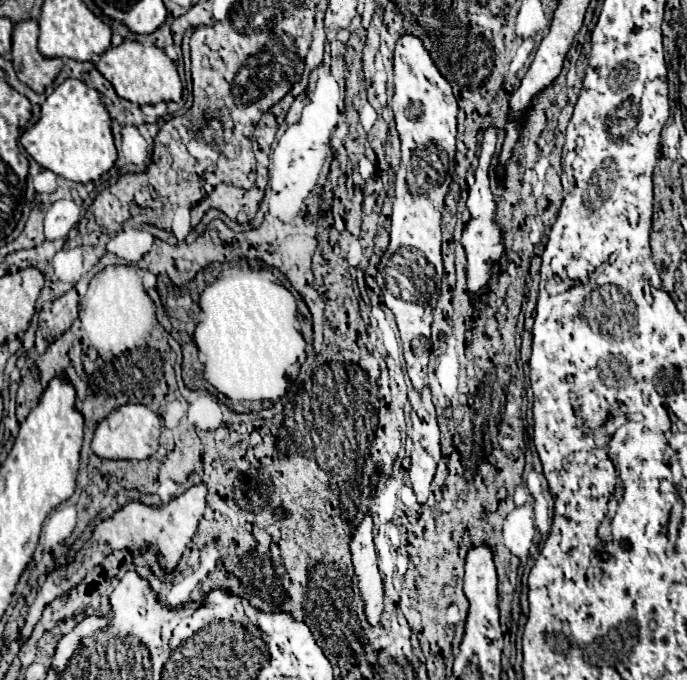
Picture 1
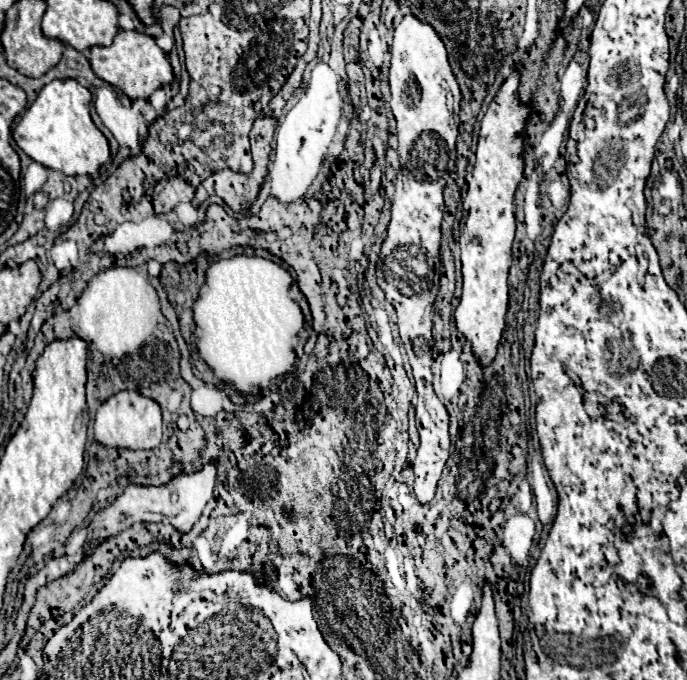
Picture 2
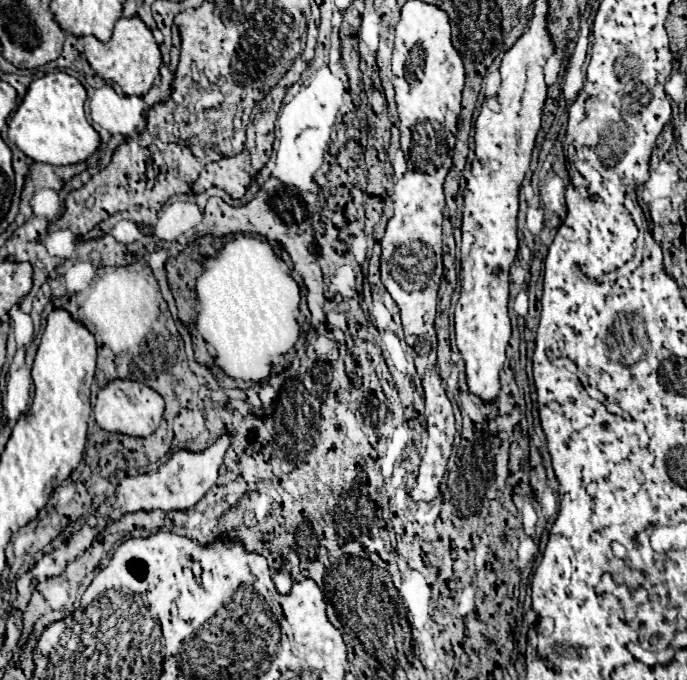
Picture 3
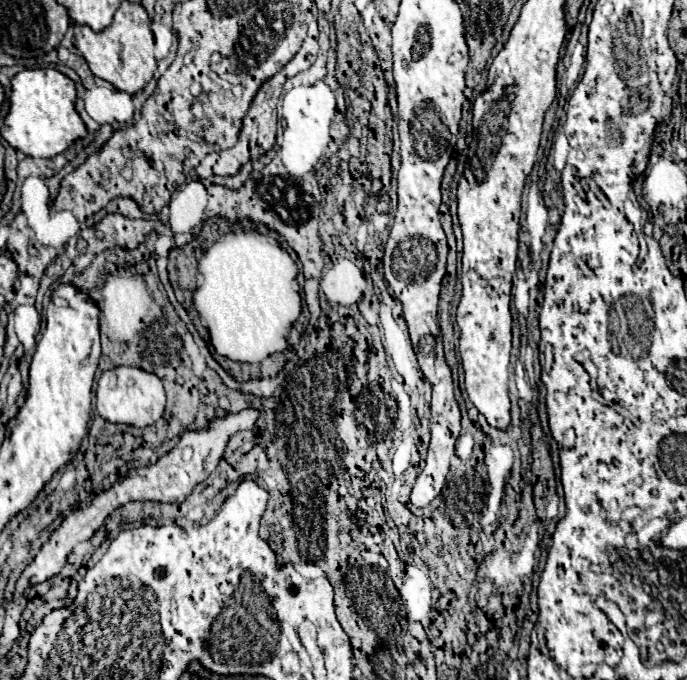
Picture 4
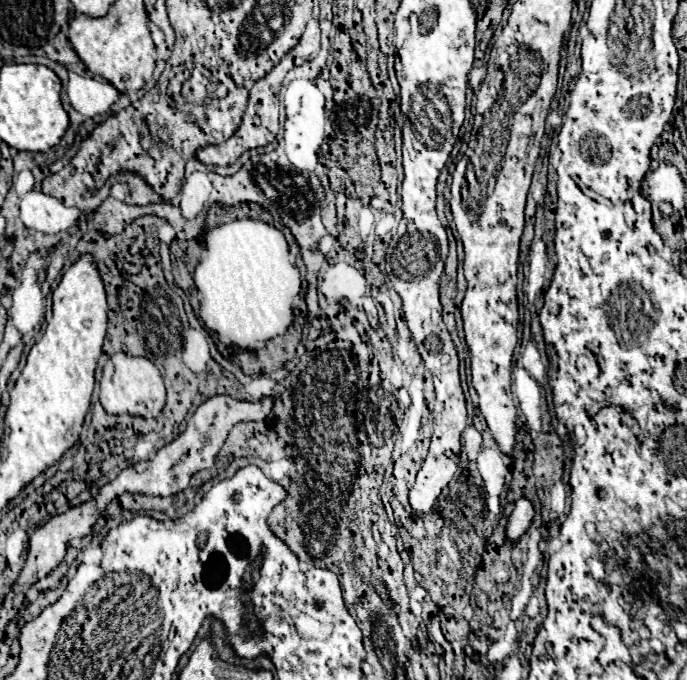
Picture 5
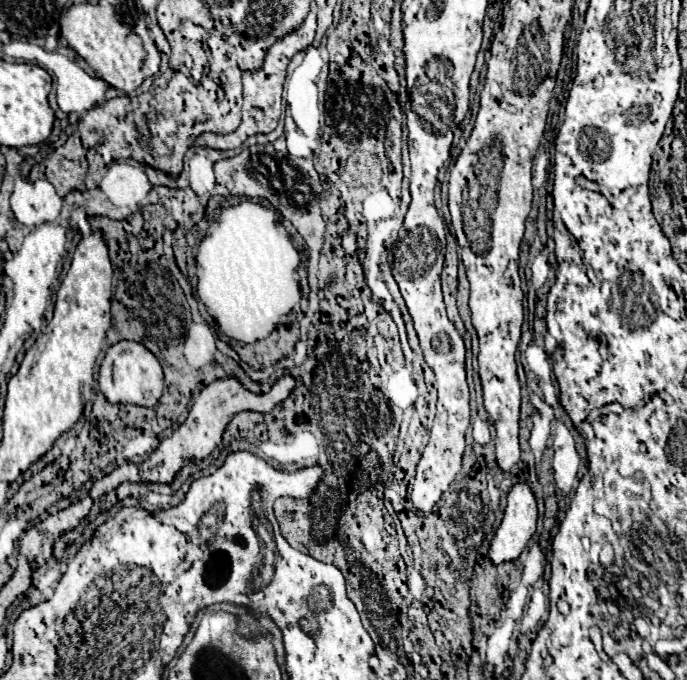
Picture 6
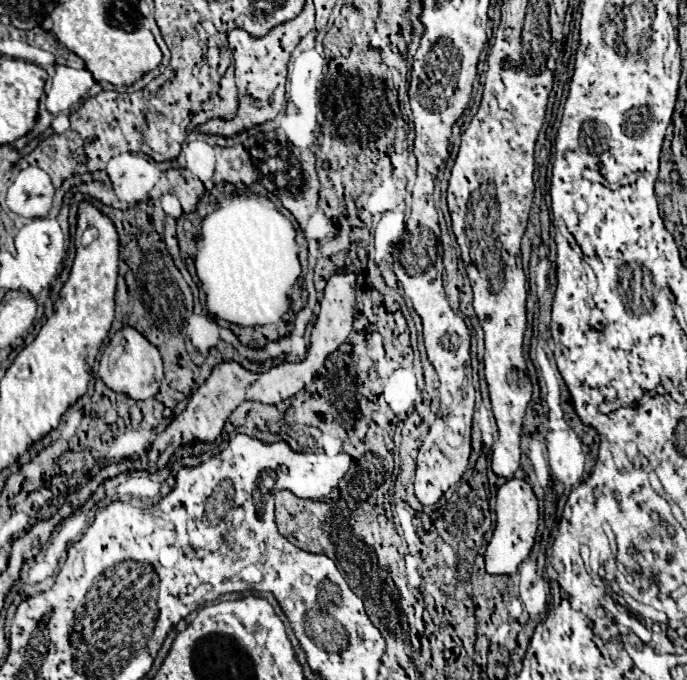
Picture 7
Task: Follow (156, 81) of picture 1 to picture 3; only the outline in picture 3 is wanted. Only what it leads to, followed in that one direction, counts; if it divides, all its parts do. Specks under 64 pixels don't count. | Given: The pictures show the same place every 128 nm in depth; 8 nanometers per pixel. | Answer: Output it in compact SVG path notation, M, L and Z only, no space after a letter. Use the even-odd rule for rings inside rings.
M138 16L118 18L114 26L114 34L108 42L100 42L94 36L84 36L82 44L84 44L84 58L90 62L94 72L102 80L118 84L124 90L124 94L144 96L158 78L162 56L150 28Z

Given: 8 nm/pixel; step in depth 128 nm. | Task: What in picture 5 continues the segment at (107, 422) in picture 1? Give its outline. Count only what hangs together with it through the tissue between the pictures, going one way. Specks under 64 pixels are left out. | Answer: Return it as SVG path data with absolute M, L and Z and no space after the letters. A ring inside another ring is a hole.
M118 352L108 358L100 380L100 402L106 412L152 418L160 414L160 410L164 408L164 400L166 400L164 380L160 376L160 370L148 358L128 356L124 352Z

